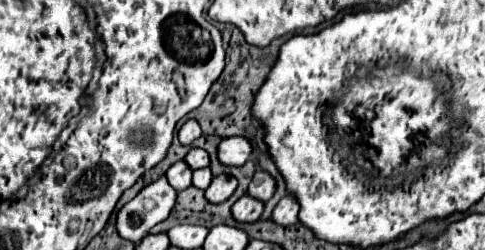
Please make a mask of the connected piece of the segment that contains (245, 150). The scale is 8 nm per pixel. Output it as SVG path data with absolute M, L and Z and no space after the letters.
M228 137L222 139L218 145L218 161L226 167L242 167L248 161L252 147L242 137Z

